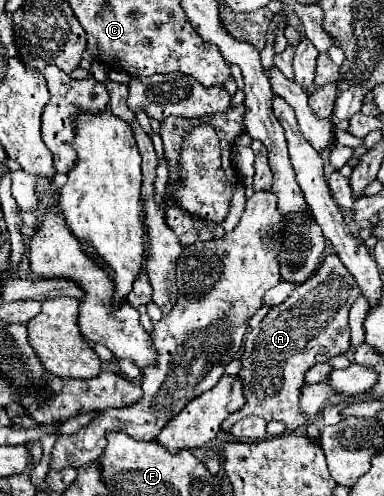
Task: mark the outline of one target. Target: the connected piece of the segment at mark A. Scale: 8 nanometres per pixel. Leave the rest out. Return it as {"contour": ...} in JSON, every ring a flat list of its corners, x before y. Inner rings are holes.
{"contour":[[329,254,315,270,315,276,295,288,285,302,273,306,261,324,245,336,241,370,237,376,243,380,243,394,247,400,239,412,225,420,223,428,227,430,245,416,261,416,267,422,279,420,289,432,303,426,309,420,299,406,305,372,315,364,329,362,333,356,349,350,347,314,357,296,359,286,353,276,341,264,339,256]]}

